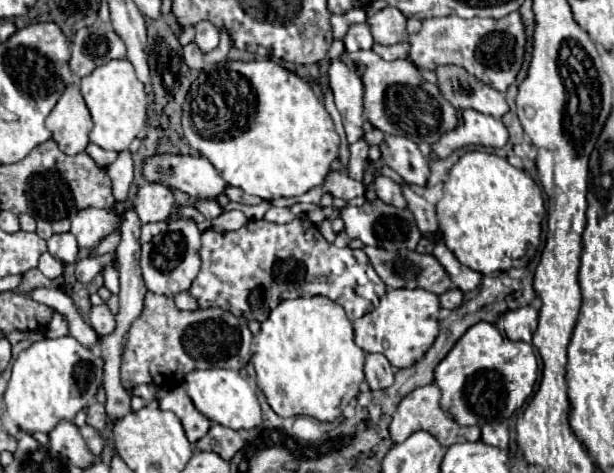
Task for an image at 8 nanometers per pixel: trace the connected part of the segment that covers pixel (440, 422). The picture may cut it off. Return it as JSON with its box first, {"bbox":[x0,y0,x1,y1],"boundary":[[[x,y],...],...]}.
{"bbox":[389,383,481,449],"boundary":[[[435,383],[419,387],[413,393],[409,393],[399,403],[399,407],[393,415],[393,421],[391,421],[391,427],[389,427],[391,439],[395,443],[401,443],[409,435],[413,435],[415,431],[429,431],[445,449],[455,445],[455,443],[463,443],[463,441],[479,441],[481,439],[481,429],[479,427],[459,427],[447,413],[443,413],[443,409],[439,407],[439,397],[441,397],[441,391]]]}

